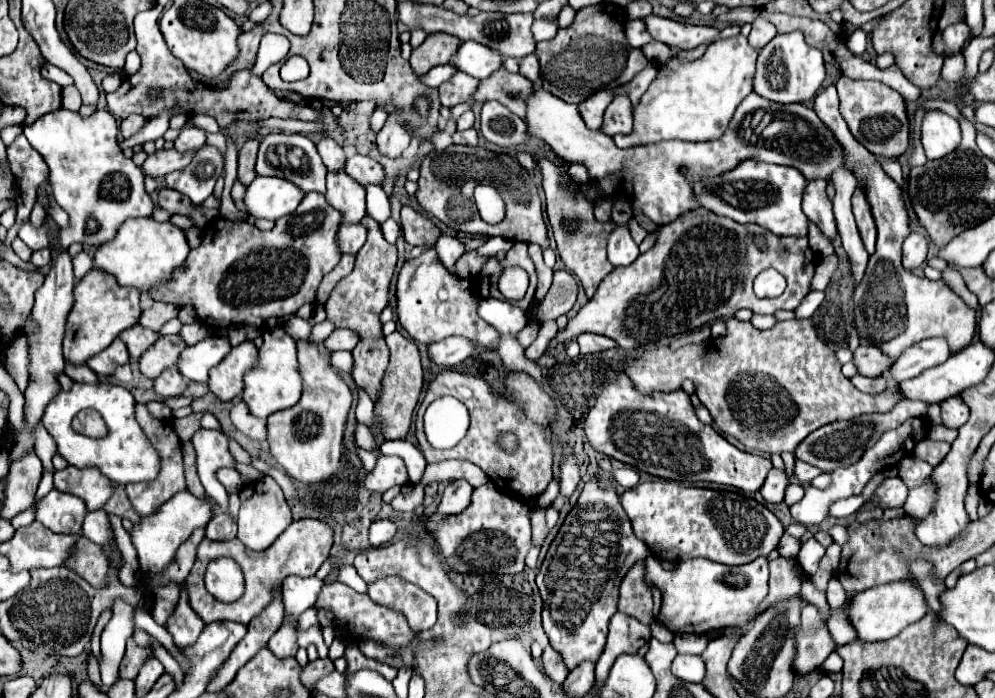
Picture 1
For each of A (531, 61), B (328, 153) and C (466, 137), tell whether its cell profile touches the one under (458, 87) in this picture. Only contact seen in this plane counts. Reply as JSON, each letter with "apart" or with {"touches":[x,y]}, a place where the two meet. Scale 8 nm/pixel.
{"A":"apart","B":"apart","C":"apart"}

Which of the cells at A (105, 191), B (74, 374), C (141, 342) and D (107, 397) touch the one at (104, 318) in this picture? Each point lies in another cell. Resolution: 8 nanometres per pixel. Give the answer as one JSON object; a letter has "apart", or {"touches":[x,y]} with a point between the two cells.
{"A":"apart","B":{"touches":[75,365]},"C":{"touches":[127,328]},"D":"apart"}

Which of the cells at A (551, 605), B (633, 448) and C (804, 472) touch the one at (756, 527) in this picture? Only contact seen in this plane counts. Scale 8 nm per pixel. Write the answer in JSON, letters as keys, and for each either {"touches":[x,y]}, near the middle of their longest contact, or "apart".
{"A":{"touches":[625,511]},"B":{"touches":[669,479]},"C":"apart"}

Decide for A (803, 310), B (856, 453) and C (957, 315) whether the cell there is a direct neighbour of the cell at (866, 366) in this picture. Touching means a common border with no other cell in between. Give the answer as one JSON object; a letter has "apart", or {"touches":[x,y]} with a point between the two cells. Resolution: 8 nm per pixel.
{"A":"apart","B":"apart","C":{"touches":[879,349]}}

